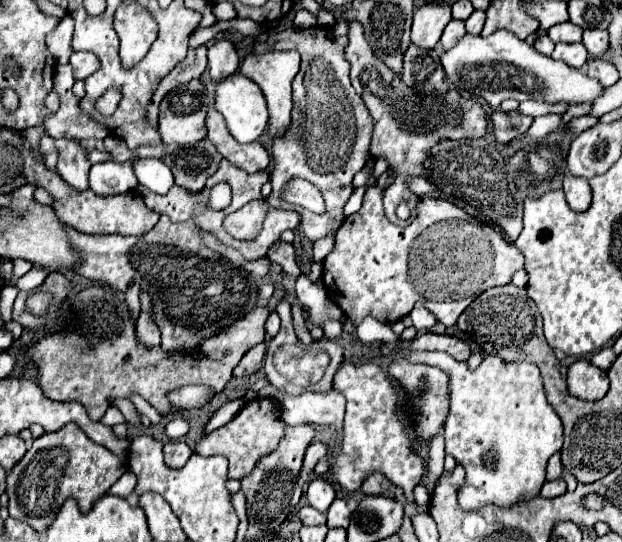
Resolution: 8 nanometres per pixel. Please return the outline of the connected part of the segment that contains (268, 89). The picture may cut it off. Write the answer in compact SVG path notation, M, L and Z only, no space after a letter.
M296 50L290 52L268 52L268 54L248 54L240 66L240 74L254 80L264 92L268 104L268 134L270 138L280 138L286 128L290 128L290 110L292 110L292 80L300 66L300 54Z

